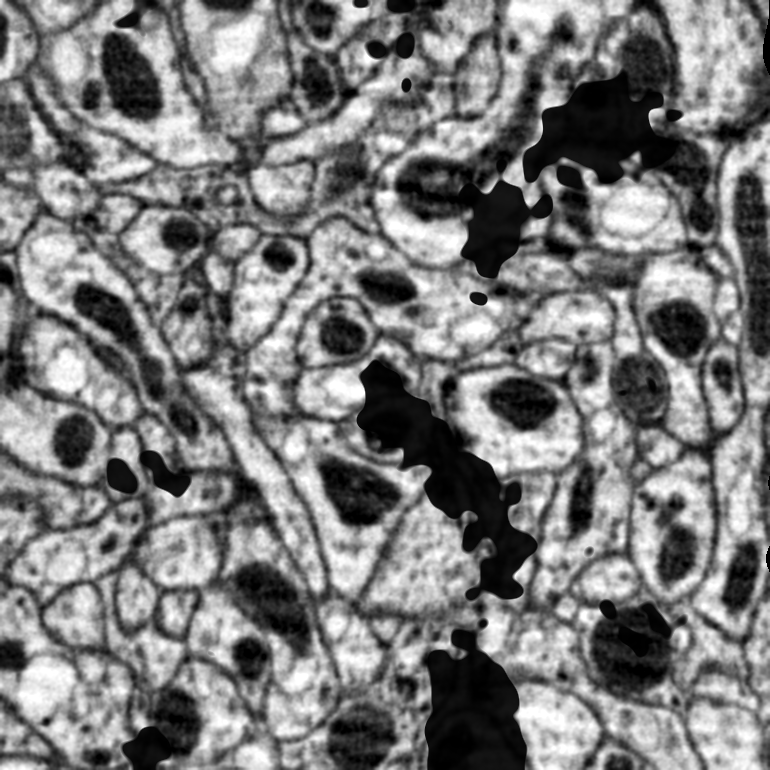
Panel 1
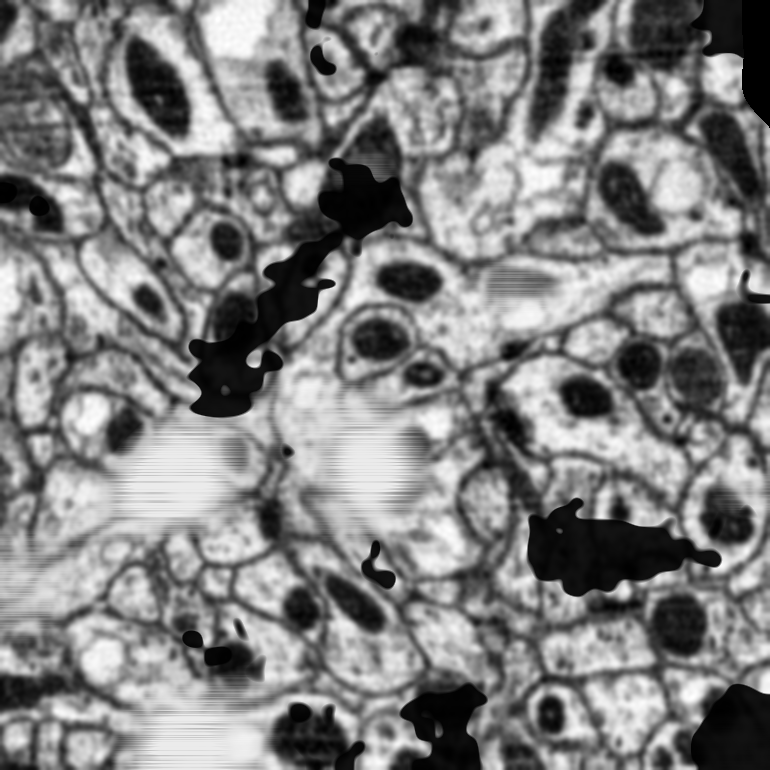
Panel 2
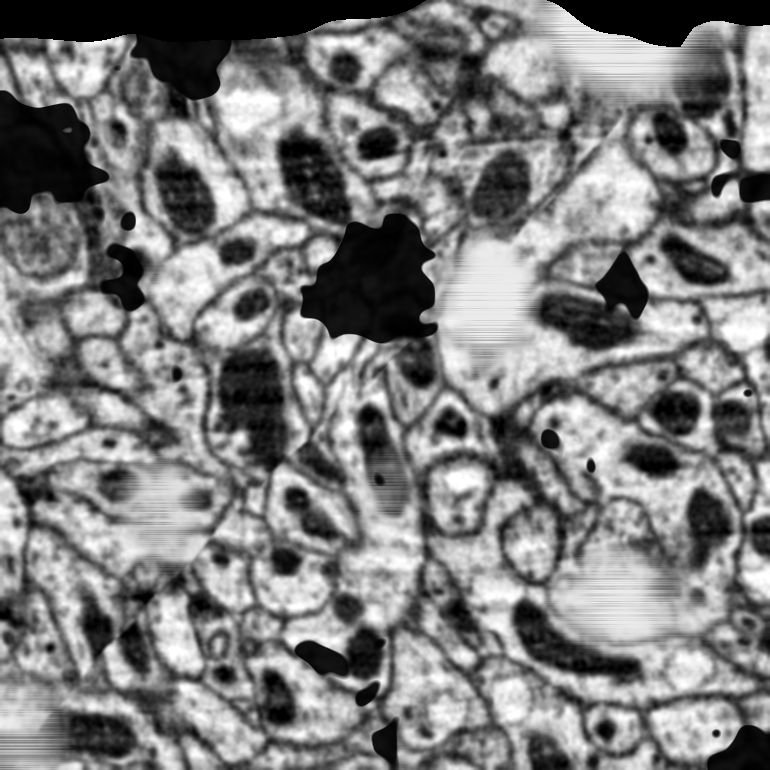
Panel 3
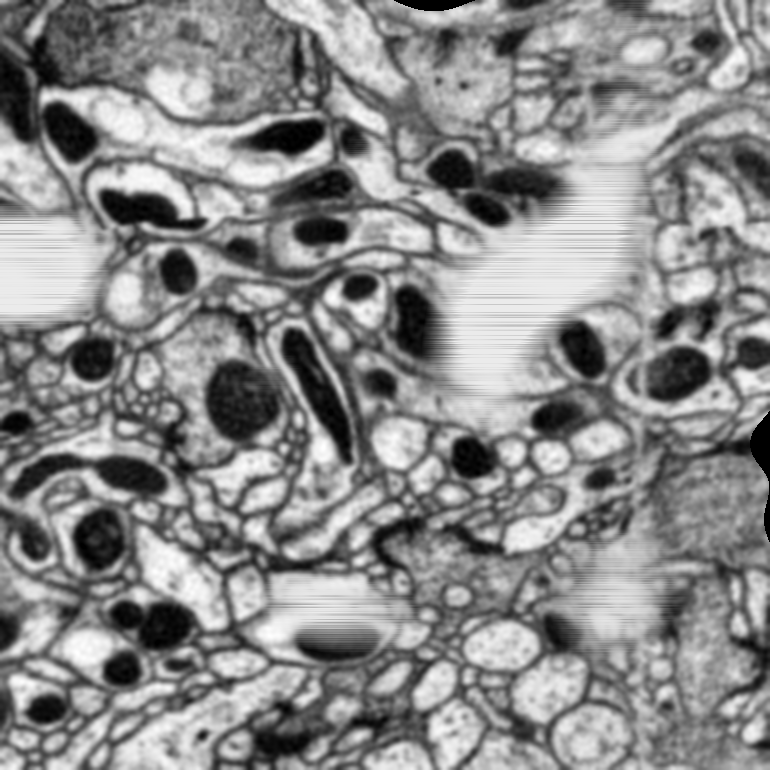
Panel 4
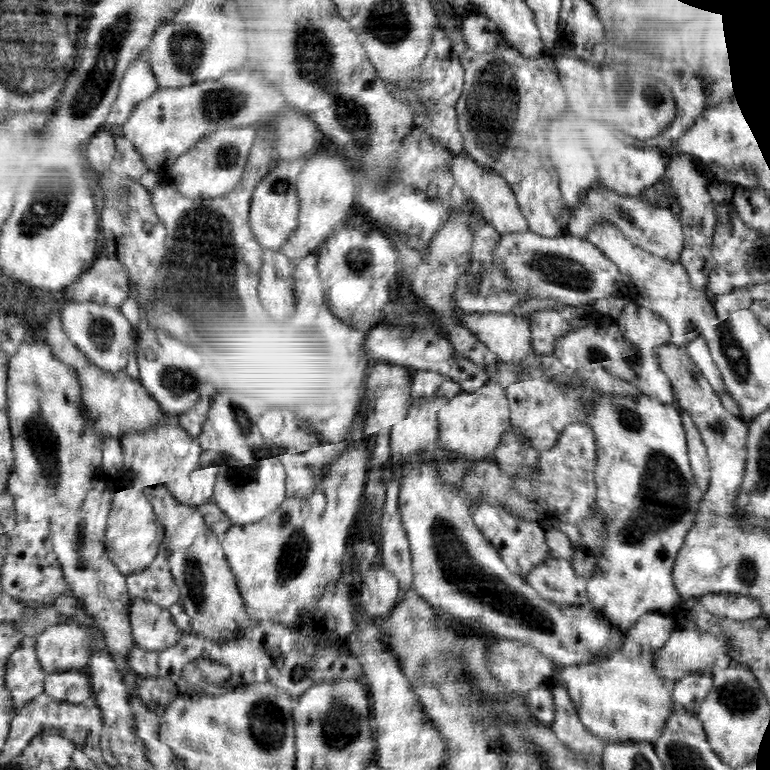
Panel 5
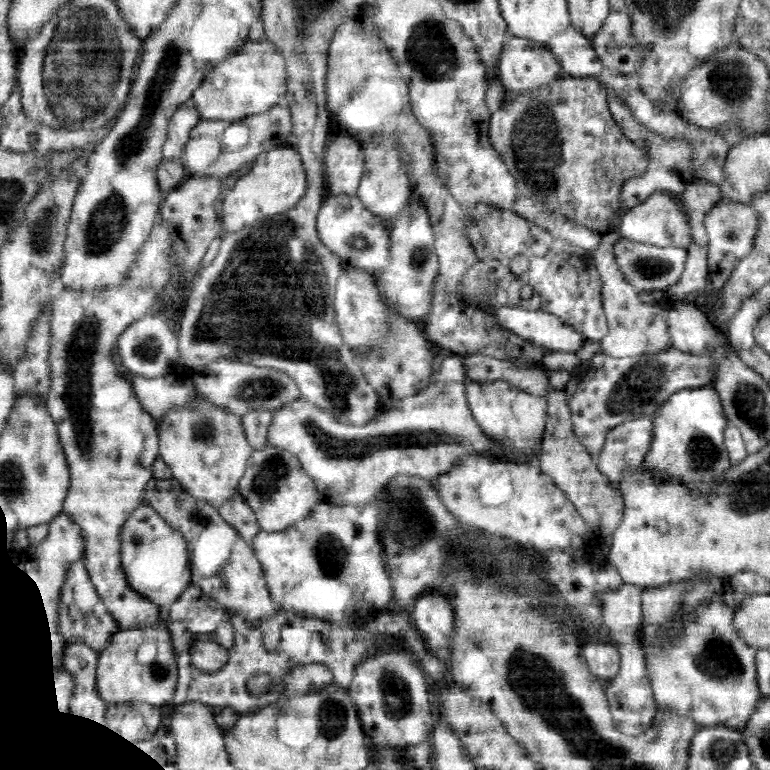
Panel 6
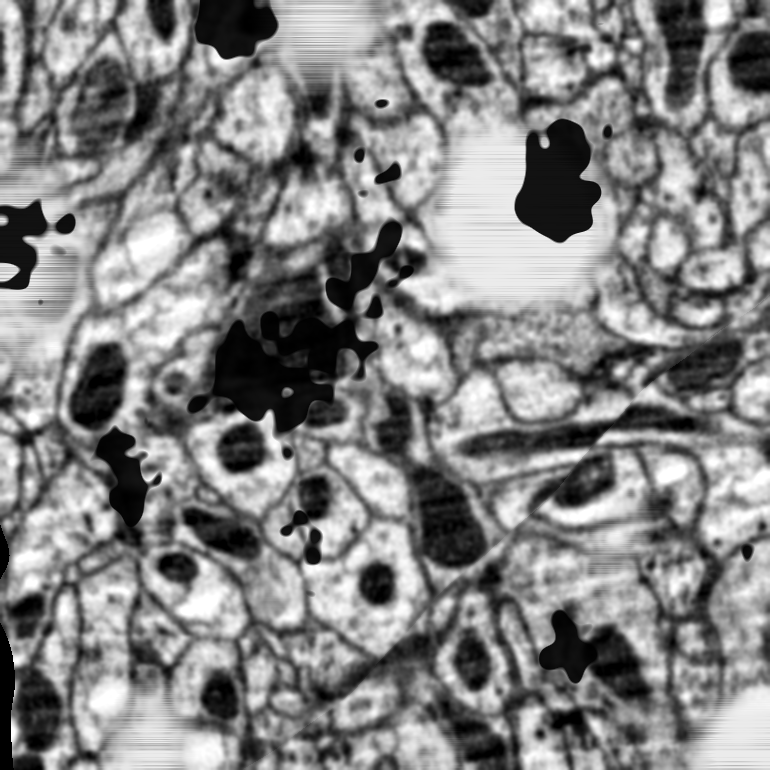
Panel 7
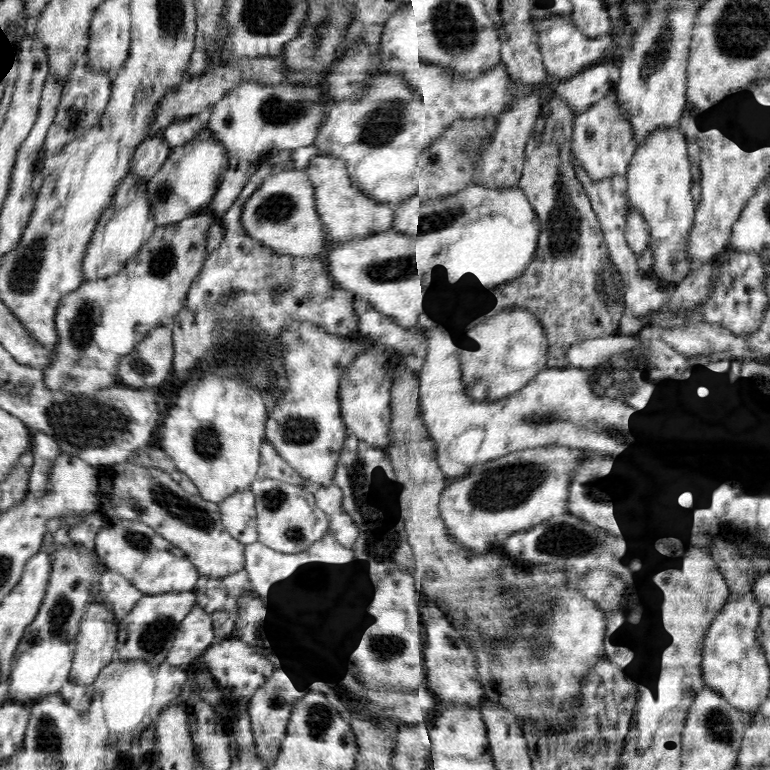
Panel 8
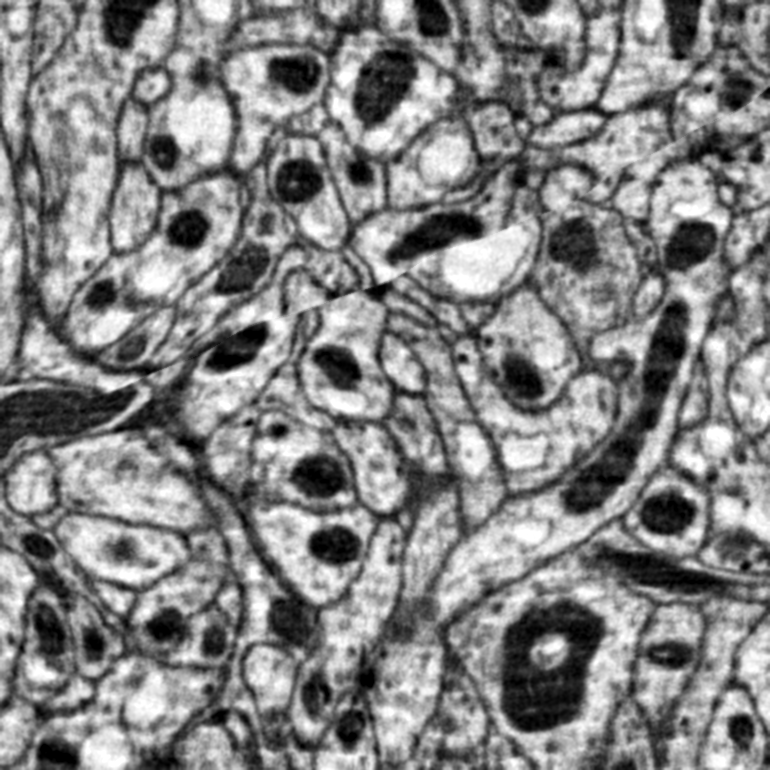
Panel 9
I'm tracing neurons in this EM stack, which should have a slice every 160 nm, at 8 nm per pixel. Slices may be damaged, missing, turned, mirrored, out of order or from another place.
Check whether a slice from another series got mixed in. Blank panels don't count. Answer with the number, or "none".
4

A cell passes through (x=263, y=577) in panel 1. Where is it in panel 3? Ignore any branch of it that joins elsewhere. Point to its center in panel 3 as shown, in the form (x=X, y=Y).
(x=434, y=700)

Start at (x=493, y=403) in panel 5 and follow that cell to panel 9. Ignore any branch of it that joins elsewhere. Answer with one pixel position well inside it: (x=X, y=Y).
(x=526, y=352)

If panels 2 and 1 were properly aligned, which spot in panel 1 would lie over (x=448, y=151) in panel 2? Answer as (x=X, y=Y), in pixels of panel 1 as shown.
(x=424, y=160)

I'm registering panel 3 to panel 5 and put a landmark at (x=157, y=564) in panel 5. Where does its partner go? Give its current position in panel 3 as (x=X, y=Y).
(x=218, y=660)

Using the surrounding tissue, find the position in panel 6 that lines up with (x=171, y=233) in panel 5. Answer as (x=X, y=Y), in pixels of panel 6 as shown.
(x=228, y=261)

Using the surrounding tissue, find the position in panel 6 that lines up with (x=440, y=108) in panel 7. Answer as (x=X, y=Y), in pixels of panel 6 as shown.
(x=426, y=102)

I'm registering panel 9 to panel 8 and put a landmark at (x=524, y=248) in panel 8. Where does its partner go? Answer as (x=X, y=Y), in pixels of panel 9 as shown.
(x=519, y=259)

